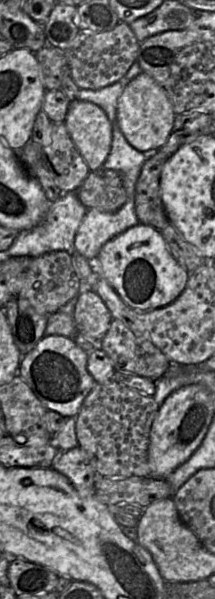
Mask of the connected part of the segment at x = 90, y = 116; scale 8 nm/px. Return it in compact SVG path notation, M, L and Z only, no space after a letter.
M75 99L69 104L65 126L89 169L101 170L112 144L112 124L102 108Z

